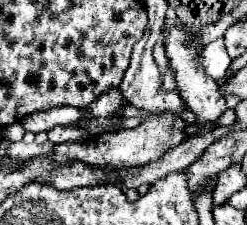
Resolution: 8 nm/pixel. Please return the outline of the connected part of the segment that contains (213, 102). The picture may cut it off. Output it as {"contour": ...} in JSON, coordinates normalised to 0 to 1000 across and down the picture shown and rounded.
{"contour":[[[700,124],[684,142],[684,169],[668,187],[668,240],[676,258],[692,267],[692,302],[709,320],[709,356],[717,356],[717,400],[725,400],[725,427],[757,453],[757,480],[798,516],[798,596],[781,596],[773,613],[789,604],[822,604],[822,587],[862,587],[870,578],[870,542],[895,524],[895,507],[919,489],[911,471],[911,436],[887,418],[887,373],[870,356],[854,356],[814,293],[789,293],[781,284],[781,258],[798,240],[789,213],[765,213],[749,204],[749,142],[733,124]]]}

